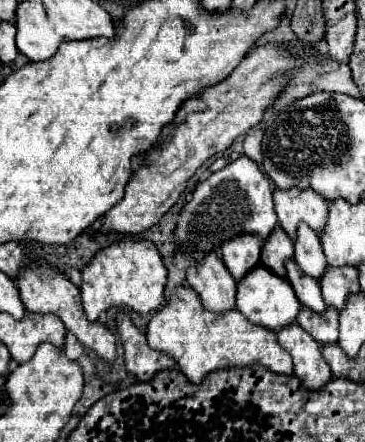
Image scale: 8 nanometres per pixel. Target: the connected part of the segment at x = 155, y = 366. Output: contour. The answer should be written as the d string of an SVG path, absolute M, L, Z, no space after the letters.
M127 314L117 316L117 328L125 348L127 372L133 374L139 382L149 382L157 372L175 368L175 362L169 358L169 354L149 348L145 334L131 324Z

